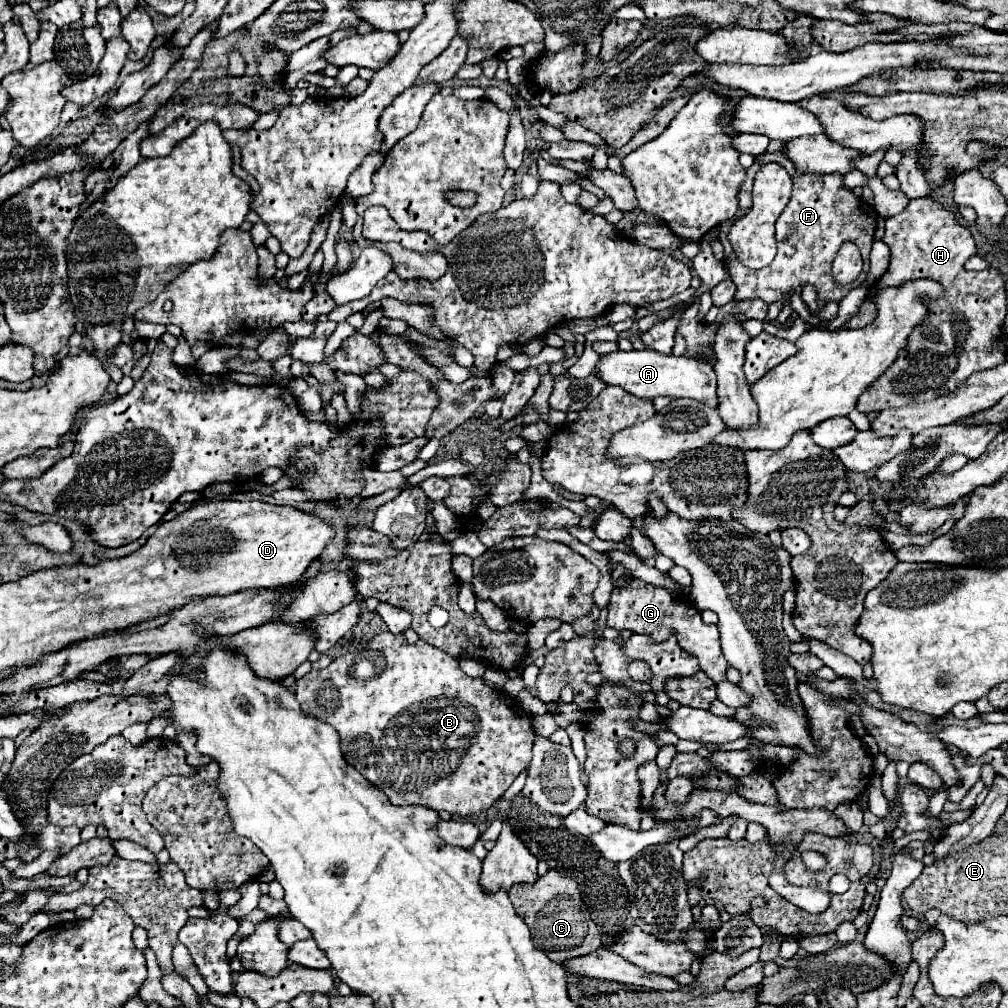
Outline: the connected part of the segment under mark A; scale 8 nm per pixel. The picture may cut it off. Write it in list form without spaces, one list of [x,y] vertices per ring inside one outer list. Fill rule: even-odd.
[[[631,350],[631,352],[613,352],[599,358],[595,366],[597,376],[607,386],[621,386],[637,398],[653,400],[657,396],[673,398],[691,398],[711,408],[717,408],[717,380],[711,362],[701,362],[689,356],[665,356],[653,350]]]

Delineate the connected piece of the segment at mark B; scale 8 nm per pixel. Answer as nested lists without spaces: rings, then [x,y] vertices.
[[[383,632],[383,634],[375,636],[365,648],[347,652],[345,656],[333,660],[323,670],[311,670],[309,674],[305,674],[301,680],[295,682],[295,696],[305,714],[309,714],[321,722],[325,720],[339,732],[341,752],[345,756],[345,762],[351,764],[353,768],[357,768],[373,786],[383,790],[395,806],[411,806],[411,804],[413,806],[429,806],[433,810],[445,810],[449,814],[467,818],[467,816],[479,814],[481,810],[489,808],[531,762],[531,746],[533,746],[535,730],[531,726],[531,716],[519,708],[515,698],[511,698],[509,694],[501,692],[501,690],[489,688],[481,678],[471,678],[471,676],[463,674],[459,664],[455,662],[455,658],[449,656],[447,652],[441,652],[439,648],[425,644],[423,640],[417,640],[415,644],[407,644],[403,634]]]

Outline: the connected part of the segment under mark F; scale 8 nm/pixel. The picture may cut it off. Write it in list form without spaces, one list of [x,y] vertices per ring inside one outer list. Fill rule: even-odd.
[[[775,152],[775,154],[763,154],[747,170],[747,176],[745,176],[745,180],[741,184],[741,190],[739,190],[739,210],[741,210],[741,214],[747,214],[751,210],[751,188],[753,188],[755,174],[759,172],[761,164],[769,164],[769,162],[781,164],[789,172],[789,176],[793,178],[791,200],[787,202],[785,210],[777,218],[777,232],[775,232],[777,256],[775,256],[775,260],[769,266],[765,266],[763,270],[745,268],[733,256],[733,248],[727,240],[727,234],[729,234],[729,228],[733,224],[733,220],[727,220],[725,224],[721,224],[719,240],[725,248],[725,266],[731,272],[731,278],[737,286],[735,300],[759,298],[767,304],[785,302],[787,290],[797,290],[797,288],[803,288],[805,284],[813,284],[817,288],[817,294],[825,302],[831,302],[831,300],[839,302],[851,288],[861,286],[867,278],[869,252],[871,252],[871,244],[873,244],[877,212],[873,212],[873,206],[865,204],[851,190],[843,188],[843,176],[841,174],[799,174],[793,168],[793,164],[785,158],[783,152]],[[845,242],[853,242],[853,244],[859,246],[861,256],[863,256],[863,270],[851,284],[837,286],[835,280],[833,280],[833,274],[831,274],[831,264],[833,264],[835,254],[839,252],[841,244],[845,244]]]

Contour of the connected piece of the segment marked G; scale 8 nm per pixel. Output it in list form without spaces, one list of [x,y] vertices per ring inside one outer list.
[[[631,576],[625,586],[613,588],[611,592],[607,626],[615,628],[617,632],[631,630],[637,634],[649,634],[653,642],[665,642],[671,634],[675,634],[679,646],[699,660],[701,672],[705,672],[715,684],[727,680],[725,670],[729,668],[729,664],[721,652],[719,630],[715,624],[705,624],[701,620],[701,612],[689,604],[689,598],[685,594],[675,594],[667,588],[647,584]]]

